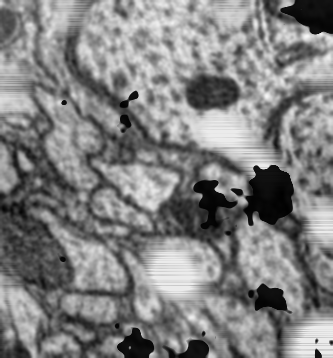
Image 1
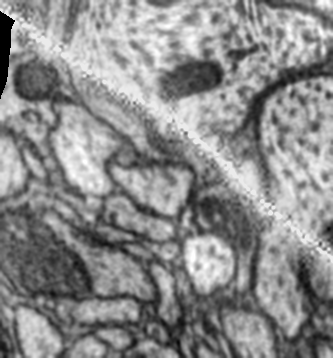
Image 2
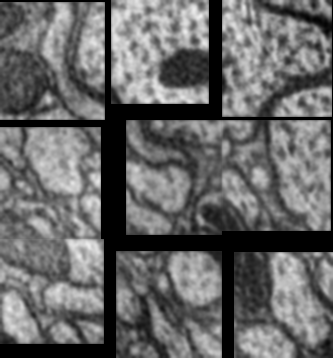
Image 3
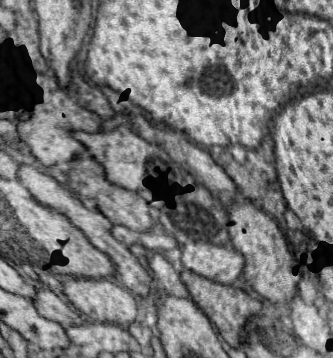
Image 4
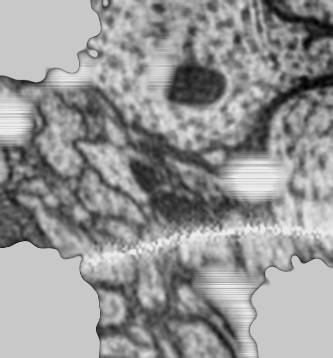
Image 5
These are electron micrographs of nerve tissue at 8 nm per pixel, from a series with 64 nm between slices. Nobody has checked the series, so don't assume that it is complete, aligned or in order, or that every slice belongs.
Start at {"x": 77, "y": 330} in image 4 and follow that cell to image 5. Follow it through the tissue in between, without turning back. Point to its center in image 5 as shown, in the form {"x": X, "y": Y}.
{"x": 118, "y": 346}

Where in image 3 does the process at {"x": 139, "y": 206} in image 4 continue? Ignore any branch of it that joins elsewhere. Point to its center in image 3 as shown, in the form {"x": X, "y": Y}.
{"x": 147, "y": 221}

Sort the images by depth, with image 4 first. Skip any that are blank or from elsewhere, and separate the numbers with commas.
4, 5, 1, 2, 3

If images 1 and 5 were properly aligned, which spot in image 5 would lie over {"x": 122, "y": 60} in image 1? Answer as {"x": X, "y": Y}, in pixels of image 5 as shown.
{"x": 106, "y": 63}

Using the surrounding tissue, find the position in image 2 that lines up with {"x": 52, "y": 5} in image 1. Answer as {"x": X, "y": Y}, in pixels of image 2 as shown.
{"x": 54, "y": 2}

